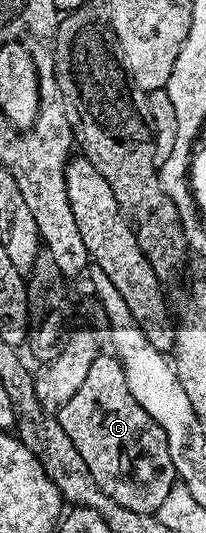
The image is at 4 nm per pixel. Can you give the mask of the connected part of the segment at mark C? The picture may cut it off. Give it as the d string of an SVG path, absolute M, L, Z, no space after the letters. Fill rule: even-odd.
M100 354L95 359L93 366L89 366L89 374L85 374L85 382L81 382L77 394L65 402L57 419L61 430L65 430L73 446L77 446L81 458L85 458L85 466L89 466L93 482L97 482L106 496L134 512L158 513L161 502L165 502L169 490L177 483L173 461L169 456L169 443L161 426L137 404L137 399L129 392L125 370L116 355Z

